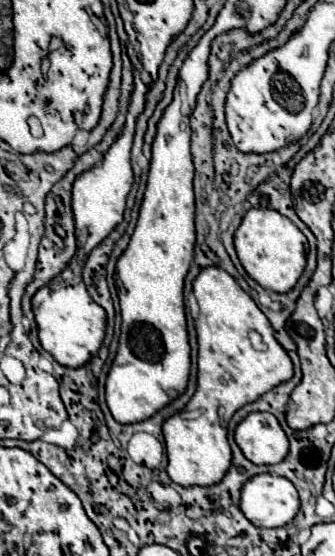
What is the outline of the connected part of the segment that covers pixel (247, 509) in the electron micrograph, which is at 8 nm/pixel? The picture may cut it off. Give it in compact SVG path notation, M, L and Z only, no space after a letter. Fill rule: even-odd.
M258 474L244 482L240 510L260 528L278 528L288 524L300 508L294 484L282 476Z

